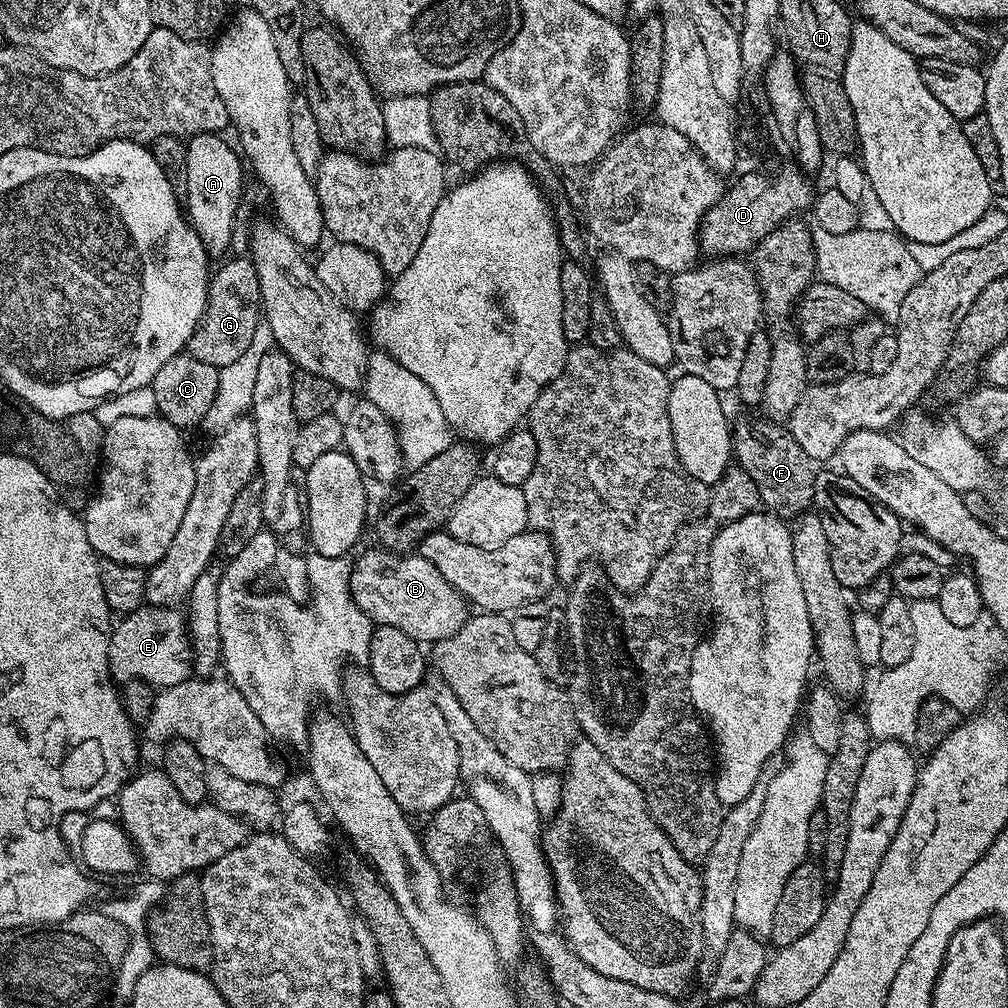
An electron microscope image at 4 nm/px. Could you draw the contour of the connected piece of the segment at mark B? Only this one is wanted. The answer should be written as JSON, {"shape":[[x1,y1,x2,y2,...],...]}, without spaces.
{"shape":[[373,546,369,552,361,554,352,564,352,576,348,580,352,587,352,597,357,606,372,619,373,625,394,626,394,630,402,630,402,634,410,634,410,638,419,640,421,645,432,646,438,640,450,638,468,620,470,604,464,595,442,574,434,562,426,562,419,554,401,554,389,552,379,546]]}

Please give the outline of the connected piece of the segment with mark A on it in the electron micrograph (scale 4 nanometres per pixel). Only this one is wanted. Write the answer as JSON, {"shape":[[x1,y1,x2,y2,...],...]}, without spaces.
{"shape":[[204,132,191,137,186,144,186,190,183,193,188,199,186,215,212,258,223,257,230,249,236,209,242,200,240,191,244,188,245,165,241,153,233,145,232,149,224,138,214,132]]}

